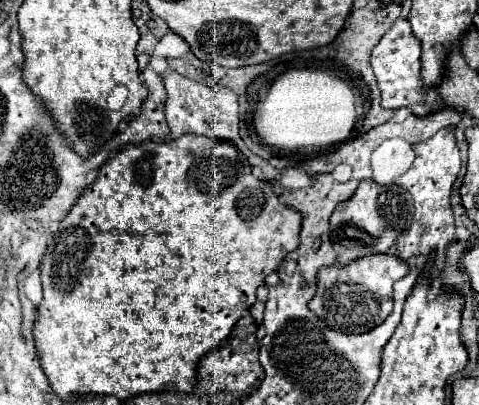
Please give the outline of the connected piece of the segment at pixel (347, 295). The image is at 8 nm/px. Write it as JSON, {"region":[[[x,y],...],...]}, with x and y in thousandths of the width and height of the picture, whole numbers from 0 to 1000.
{"region":[[[812,625],[762,630],[724,654],[695,649],[687,659],[670,659],[662,679],[662,723],[645,743],[645,763],[695,812],[720,822],[762,822],[808,788],[820,763],[820,699],[850,674],[854,654],[837,635]]]}

